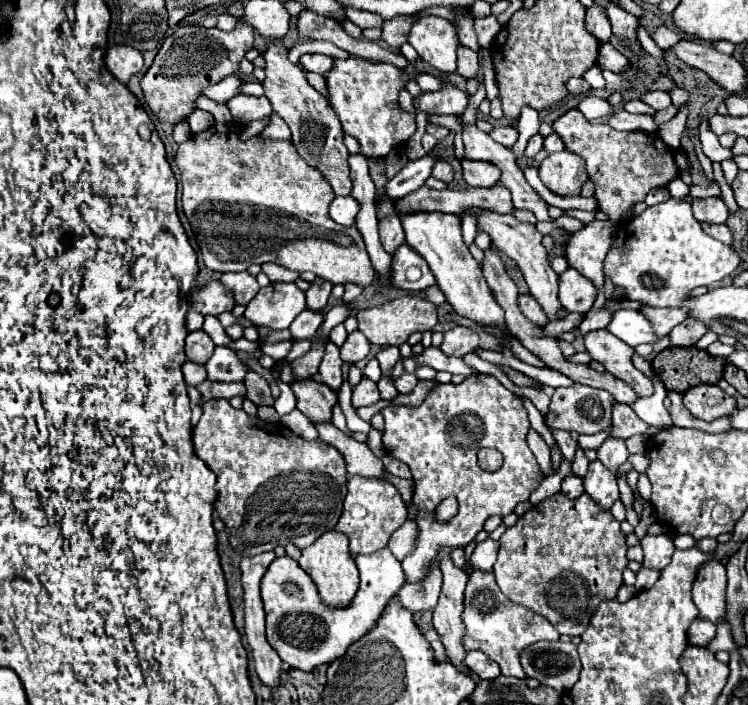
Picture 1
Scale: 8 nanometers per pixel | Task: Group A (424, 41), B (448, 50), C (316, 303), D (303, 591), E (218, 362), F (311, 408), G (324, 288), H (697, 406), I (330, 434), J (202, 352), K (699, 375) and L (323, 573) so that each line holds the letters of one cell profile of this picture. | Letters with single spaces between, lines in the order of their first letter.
A B
C G
D
E
F
H
I
J
K
L

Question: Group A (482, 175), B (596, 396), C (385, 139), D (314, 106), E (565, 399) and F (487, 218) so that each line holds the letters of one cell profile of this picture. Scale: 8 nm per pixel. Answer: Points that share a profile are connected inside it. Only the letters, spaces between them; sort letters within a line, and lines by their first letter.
A
B E
C
D
F

